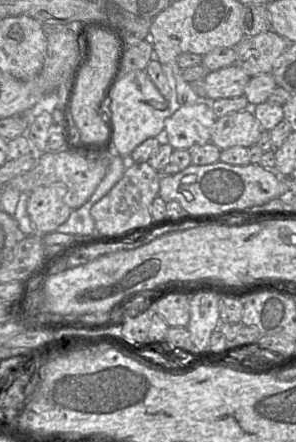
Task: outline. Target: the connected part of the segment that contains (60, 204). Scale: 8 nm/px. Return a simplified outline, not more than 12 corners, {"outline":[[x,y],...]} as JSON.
{"outline":[[64,185],[29,193],[35,233],[56,231],[72,212]]}

